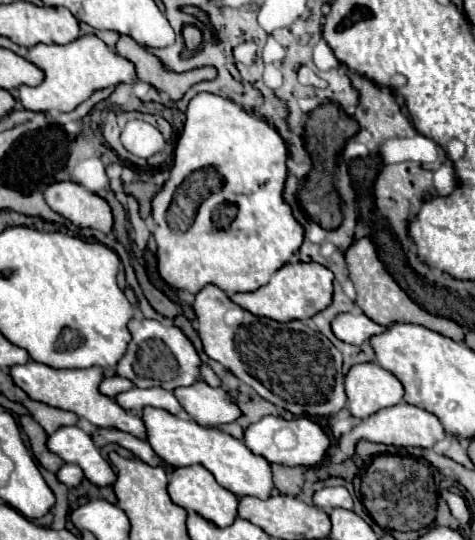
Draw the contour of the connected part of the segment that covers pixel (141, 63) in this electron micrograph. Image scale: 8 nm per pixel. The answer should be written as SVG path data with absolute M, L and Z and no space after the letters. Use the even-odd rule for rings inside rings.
M121 36L119 38L117 52L135 64L139 80L153 84L159 92L169 94L171 100L181 100L183 94L193 84L203 82L203 80L213 80L217 76L217 70L213 66L195 68L195 70L189 70L189 72L183 72L183 74L167 70L165 64L161 62L161 58L157 58L151 52L147 52L143 46L139 46L129 36ZM181 86L183 86L183 94L181 94Z

